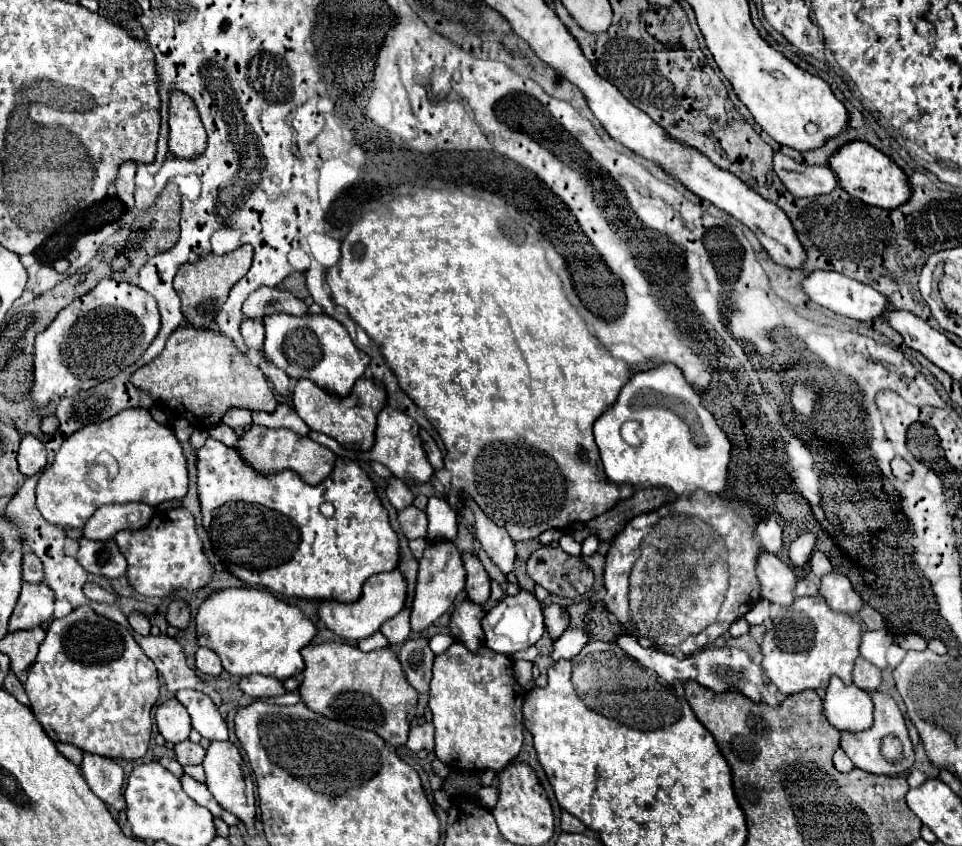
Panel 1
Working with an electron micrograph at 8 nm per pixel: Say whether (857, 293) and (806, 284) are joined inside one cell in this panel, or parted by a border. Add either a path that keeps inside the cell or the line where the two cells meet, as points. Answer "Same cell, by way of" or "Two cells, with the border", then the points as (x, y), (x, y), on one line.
Same cell, by way of (855, 306)

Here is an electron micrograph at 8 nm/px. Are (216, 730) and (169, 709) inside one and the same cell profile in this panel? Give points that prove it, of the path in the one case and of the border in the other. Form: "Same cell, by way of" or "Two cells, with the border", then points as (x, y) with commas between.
Two cells, with the border (175, 697), (188, 711), (193, 729)

